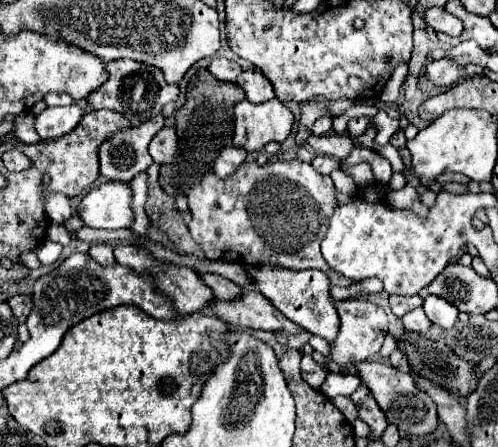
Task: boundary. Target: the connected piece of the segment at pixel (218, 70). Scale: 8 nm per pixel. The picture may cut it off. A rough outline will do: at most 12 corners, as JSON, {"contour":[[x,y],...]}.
{"contour":[[224,57],[208,69],[220,81],[236,81],[242,65]]}

